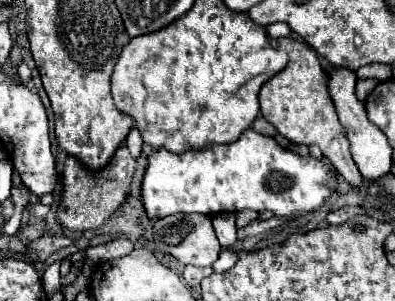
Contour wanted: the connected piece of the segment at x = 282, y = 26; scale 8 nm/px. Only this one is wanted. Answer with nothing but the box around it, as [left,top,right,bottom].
[266,23,292,39]

